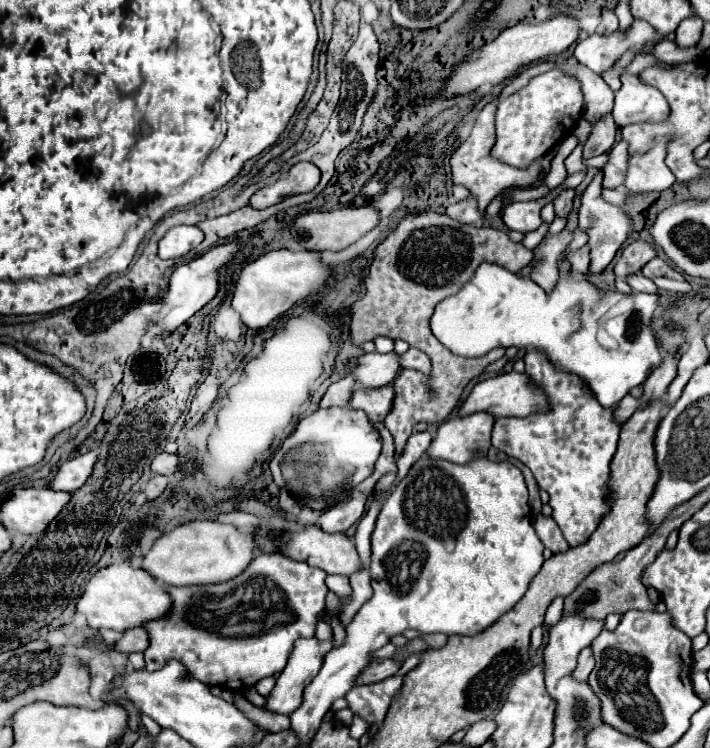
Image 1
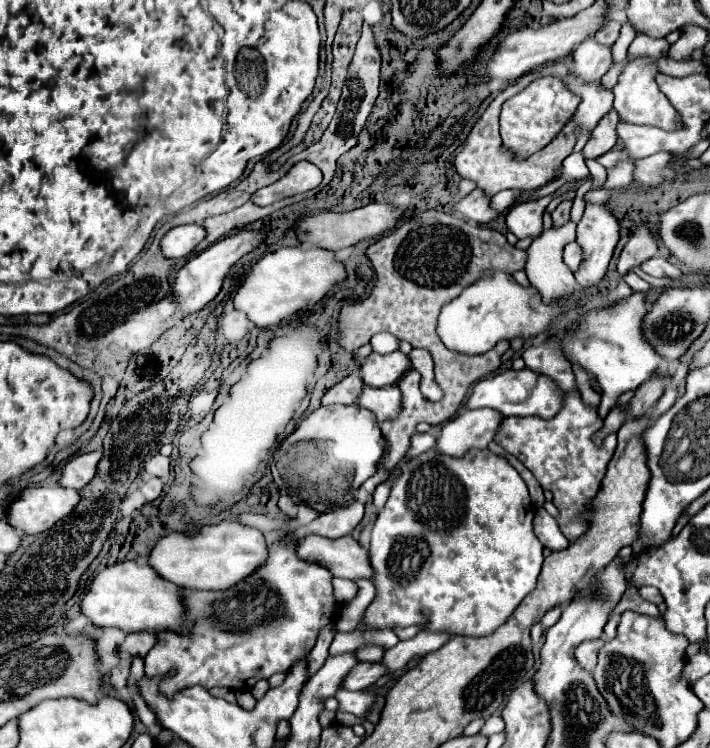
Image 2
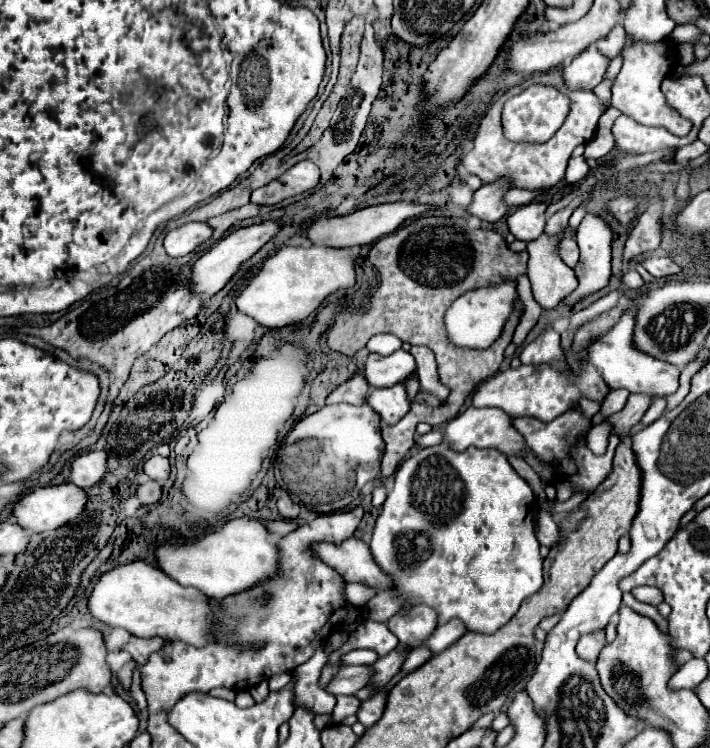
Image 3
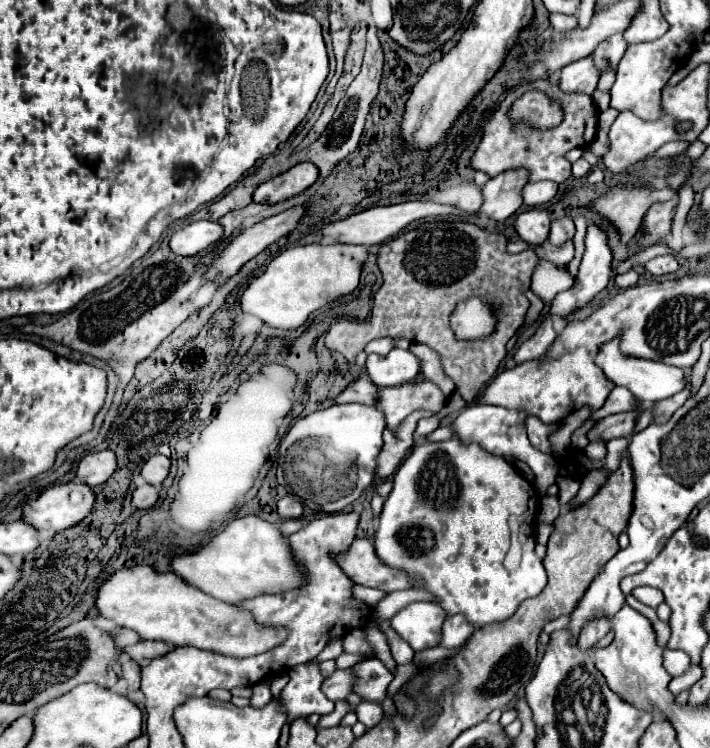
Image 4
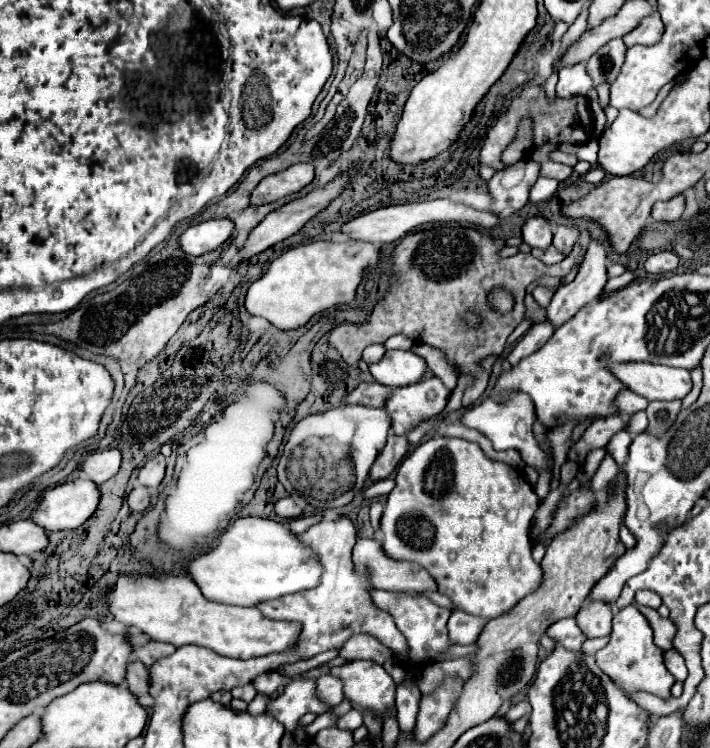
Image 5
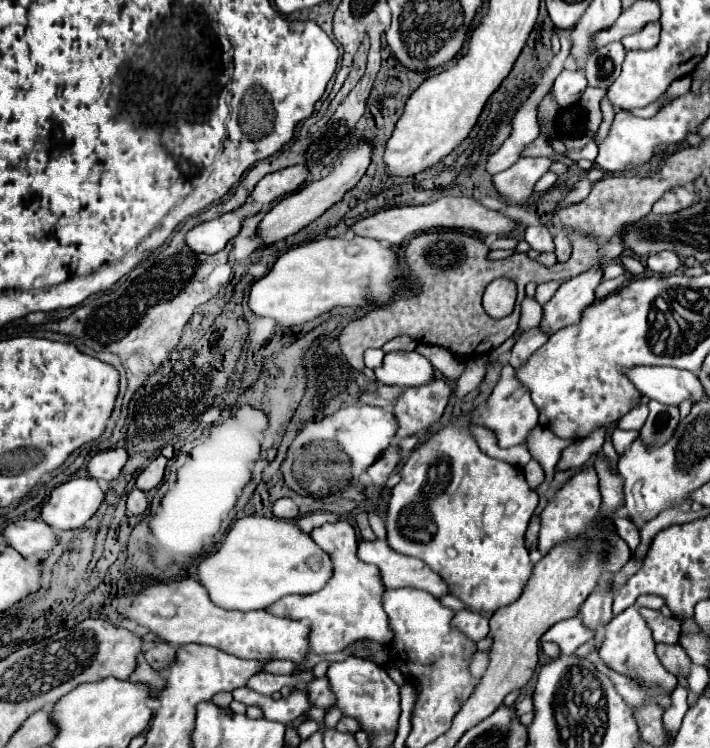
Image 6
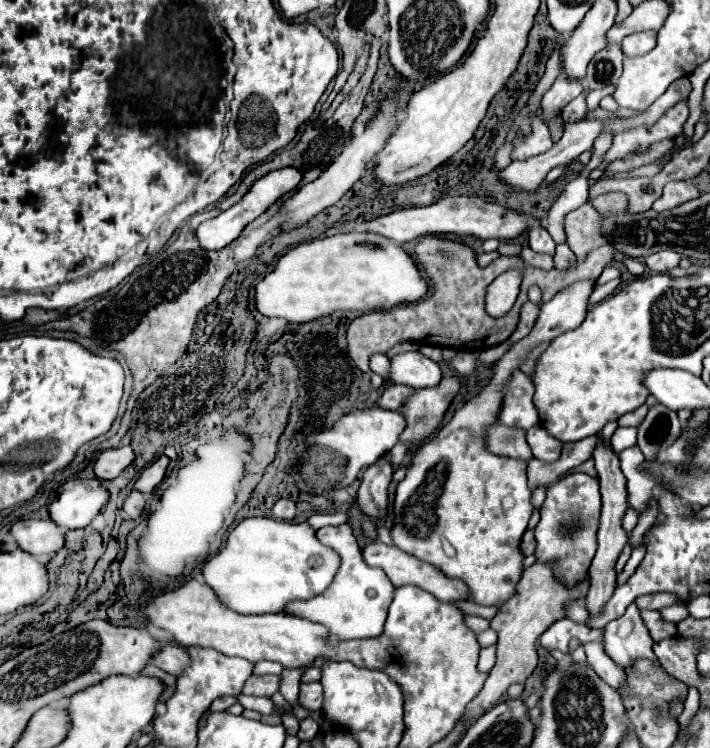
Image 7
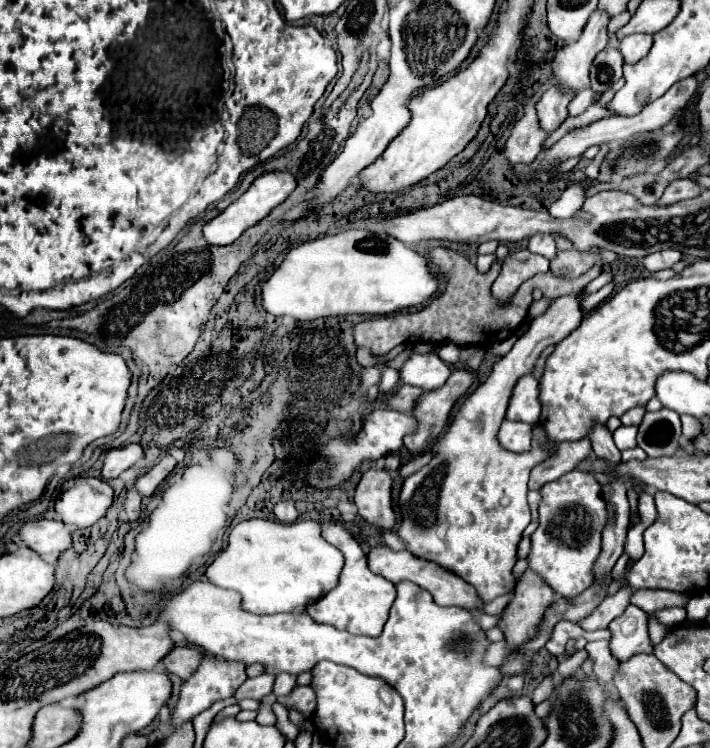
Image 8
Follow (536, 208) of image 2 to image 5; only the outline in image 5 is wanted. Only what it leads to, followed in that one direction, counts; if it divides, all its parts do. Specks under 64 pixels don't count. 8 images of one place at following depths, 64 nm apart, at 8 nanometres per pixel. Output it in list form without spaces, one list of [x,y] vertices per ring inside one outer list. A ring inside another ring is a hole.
[[[530,218],[522,228],[522,240],[532,248],[548,248],[552,244],[550,224],[544,218]]]

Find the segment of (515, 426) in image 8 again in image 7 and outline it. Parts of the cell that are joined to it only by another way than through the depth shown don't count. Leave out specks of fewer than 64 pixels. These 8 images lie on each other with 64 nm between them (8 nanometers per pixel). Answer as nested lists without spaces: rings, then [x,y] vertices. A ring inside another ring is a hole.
[[[496,424],[488,430],[488,448],[496,454],[512,456],[512,458],[530,458],[530,446],[526,442],[526,430],[508,428],[504,424]]]

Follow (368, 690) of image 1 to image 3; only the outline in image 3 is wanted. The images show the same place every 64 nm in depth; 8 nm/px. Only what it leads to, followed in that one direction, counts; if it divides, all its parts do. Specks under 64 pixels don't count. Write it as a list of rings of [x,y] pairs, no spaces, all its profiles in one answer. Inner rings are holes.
[[[338,696],[336,700],[338,700],[338,702],[336,702],[336,708],[334,708],[334,712],[332,712],[332,722],[334,722],[334,724],[340,724],[342,718],[358,712],[360,702],[358,702],[354,696]]]

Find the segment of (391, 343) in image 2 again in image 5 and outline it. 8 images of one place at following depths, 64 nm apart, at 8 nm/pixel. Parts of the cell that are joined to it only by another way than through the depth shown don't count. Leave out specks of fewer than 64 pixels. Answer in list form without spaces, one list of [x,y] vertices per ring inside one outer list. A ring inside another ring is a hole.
[[[372,344],[372,346],[368,346],[368,348],[364,350],[364,362],[366,362],[366,364],[376,364],[376,362],[380,362],[382,356],[384,356],[384,352],[386,352],[386,348],[384,348],[382,344]]]

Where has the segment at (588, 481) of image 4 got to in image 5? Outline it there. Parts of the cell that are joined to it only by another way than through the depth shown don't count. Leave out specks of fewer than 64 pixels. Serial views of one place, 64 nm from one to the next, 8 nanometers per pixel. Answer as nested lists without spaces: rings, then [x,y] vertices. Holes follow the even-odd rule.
[[[606,452],[605,459],[601,462],[595,475],[590,479],[590,490],[594,493],[601,492],[601,490],[605,491],[609,483],[618,477],[619,472],[619,466],[616,464],[611,455]]]

